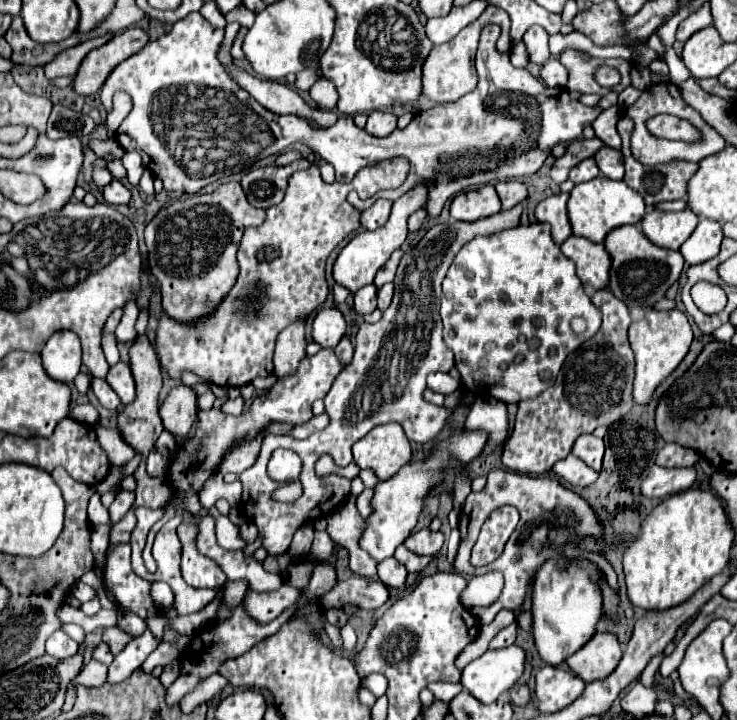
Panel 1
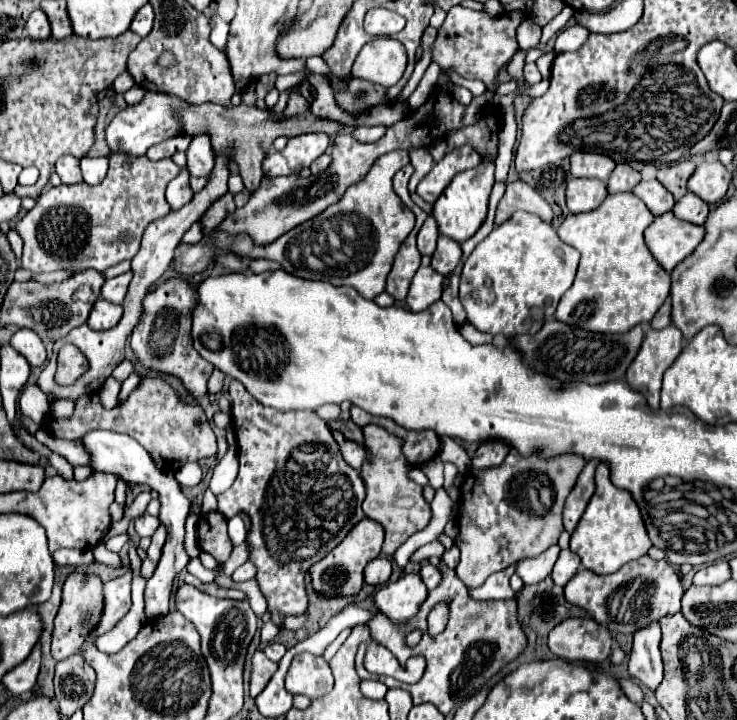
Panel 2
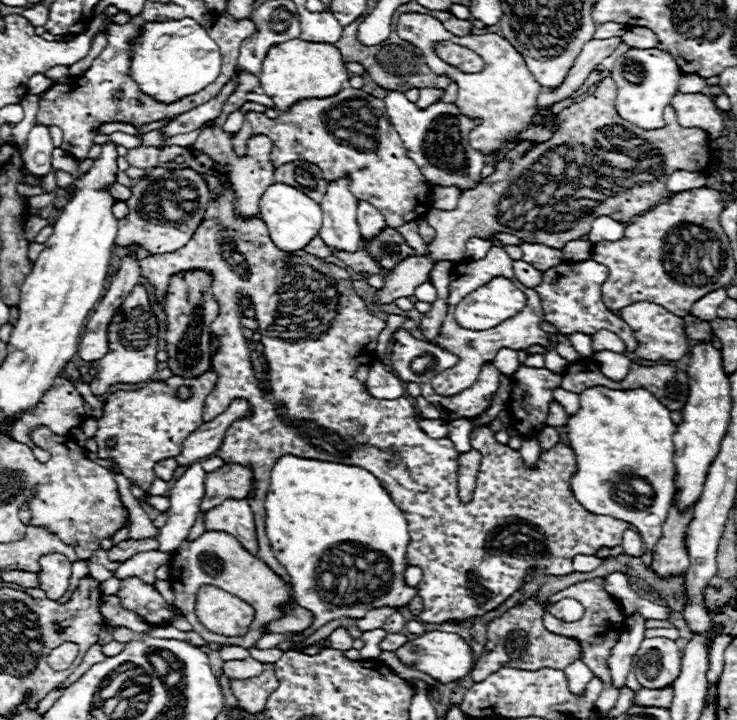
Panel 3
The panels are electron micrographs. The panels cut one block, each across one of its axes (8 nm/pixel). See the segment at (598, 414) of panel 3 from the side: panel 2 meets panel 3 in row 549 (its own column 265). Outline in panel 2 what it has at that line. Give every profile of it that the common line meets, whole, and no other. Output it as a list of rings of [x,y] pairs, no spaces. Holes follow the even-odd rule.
[[[272,642],[264,648],[264,654],[272,660],[272,662],[280,662],[287,651],[287,648],[278,642]]]

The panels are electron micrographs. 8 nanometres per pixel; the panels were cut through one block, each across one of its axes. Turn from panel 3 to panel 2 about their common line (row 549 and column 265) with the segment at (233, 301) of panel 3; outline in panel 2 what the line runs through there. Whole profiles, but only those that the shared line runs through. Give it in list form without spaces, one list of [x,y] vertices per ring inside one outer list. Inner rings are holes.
[[[252,260],[248,264],[248,268],[250,268],[250,272],[258,274],[258,272],[268,272],[268,270],[278,270],[280,264],[278,262],[272,262],[272,260]],[[236,380],[230,384],[230,398],[240,472],[236,482],[218,496],[218,512],[224,516],[236,516],[238,512],[250,516],[252,526],[246,538],[250,548],[248,562],[256,566],[256,582],[268,602],[270,620],[278,628],[284,628],[286,616],[298,616],[308,608],[304,576],[310,566],[322,560],[322,556],[340,542],[336,538],[344,538],[344,534],[364,518],[360,508],[364,500],[364,484],[358,470],[344,462],[328,424],[316,412],[280,412],[266,408]]]

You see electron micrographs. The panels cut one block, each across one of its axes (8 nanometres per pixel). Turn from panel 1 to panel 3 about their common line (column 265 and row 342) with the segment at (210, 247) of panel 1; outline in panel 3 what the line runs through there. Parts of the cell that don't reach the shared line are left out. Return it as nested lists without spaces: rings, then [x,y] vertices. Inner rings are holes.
[[[212,338],[210,342],[210,368],[194,378],[182,378],[182,376],[170,376],[164,382],[148,382],[140,390],[118,390],[108,396],[104,404],[104,416],[98,422],[98,432],[94,440],[98,442],[98,458],[112,456],[120,472],[134,484],[138,484],[144,492],[150,490],[154,482],[154,464],[162,458],[174,458],[180,454],[184,440],[190,432],[194,432],[200,426],[200,410],[204,408],[206,396],[214,390],[218,374],[212,368],[214,352],[218,350],[218,340]],[[190,384],[194,388],[194,396],[188,400],[178,400],[174,394],[178,386]],[[106,440],[114,440],[116,446],[108,448]]]

